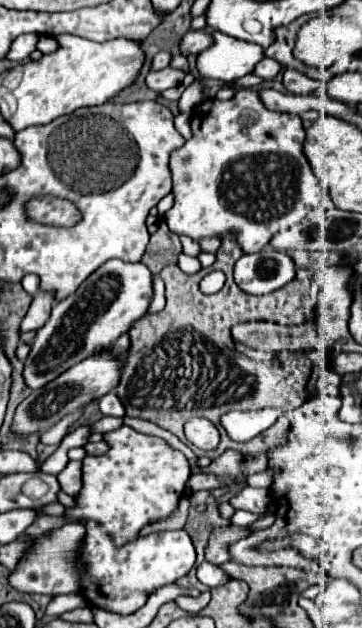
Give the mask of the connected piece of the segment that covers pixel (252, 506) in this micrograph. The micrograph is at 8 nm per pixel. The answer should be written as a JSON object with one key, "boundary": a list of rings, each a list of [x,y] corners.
{"boundary":[[[244,486],[244,490],[230,500],[230,504],[234,508],[242,508],[242,510],[248,510],[248,512],[254,512],[254,514],[264,514],[268,500],[270,500],[268,488]]]}

